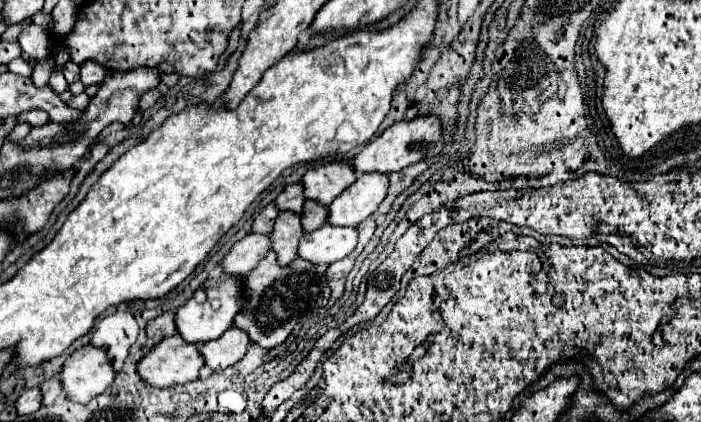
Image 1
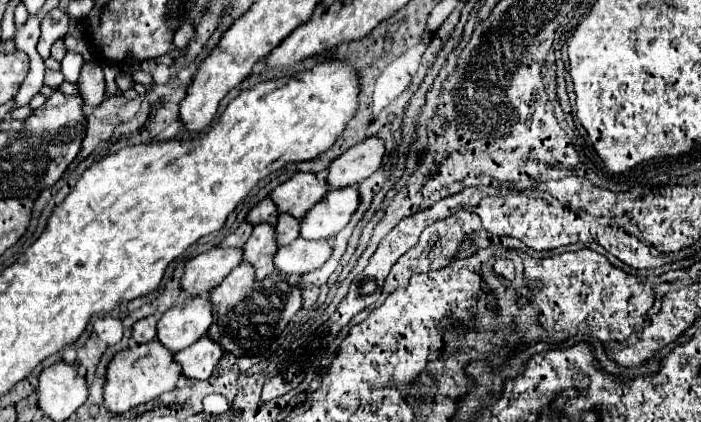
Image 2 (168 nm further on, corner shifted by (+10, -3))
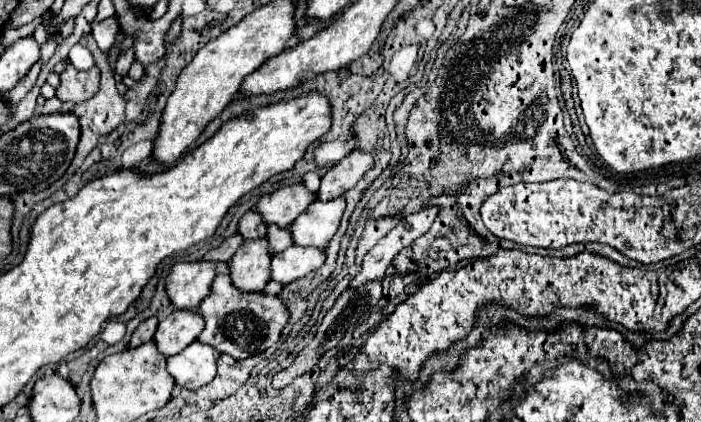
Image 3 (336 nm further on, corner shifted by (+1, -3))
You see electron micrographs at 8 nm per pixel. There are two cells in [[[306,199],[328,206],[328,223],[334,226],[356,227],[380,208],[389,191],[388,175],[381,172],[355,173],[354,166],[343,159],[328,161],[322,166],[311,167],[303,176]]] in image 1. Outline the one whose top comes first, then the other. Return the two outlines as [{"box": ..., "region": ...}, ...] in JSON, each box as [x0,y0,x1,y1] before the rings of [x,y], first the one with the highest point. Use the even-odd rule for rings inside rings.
[{"box":[302,159,357,206],"region":[[[343,159],[328,161],[322,166],[311,167],[303,176],[302,184],[306,199],[328,206],[357,180],[354,166]]]},{"box":[328,173,389,226],"region":[[[385,173],[358,175],[354,184],[329,204],[328,223],[334,226],[358,226],[380,208],[389,186],[389,178]]]}]

